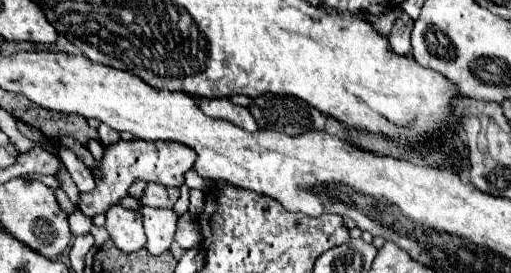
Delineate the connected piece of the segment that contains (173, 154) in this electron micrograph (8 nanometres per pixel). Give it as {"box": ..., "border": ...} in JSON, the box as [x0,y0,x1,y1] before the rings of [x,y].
{"box":[57,135,195,219],"border":[[[61,135],[57,139],[57,145],[71,149],[77,155],[77,159],[83,161],[93,173],[101,173],[101,177],[95,177],[95,189],[91,193],[79,195],[77,207],[85,217],[91,217],[91,219],[99,213],[105,213],[109,205],[119,203],[123,197],[127,197],[129,195],[127,191],[135,179],[143,179],[147,183],[159,183],[165,187],[181,187],[185,171],[191,169],[195,163],[195,151],[173,141],[141,141],[141,139],[117,141],[115,145],[105,147],[101,159],[95,159],[89,153],[89,149],[79,141],[75,141],[73,137]]]}

